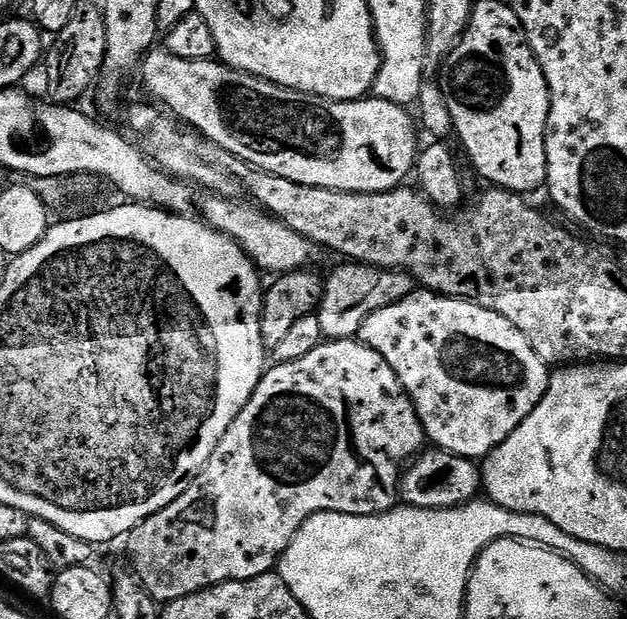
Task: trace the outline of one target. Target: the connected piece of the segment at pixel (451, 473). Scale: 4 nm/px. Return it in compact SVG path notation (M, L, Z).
M435 448L425 449L407 463L406 469L401 473L399 501L406 506L431 510L465 506L467 502L477 501L481 493L480 471L481 467L471 458Z

